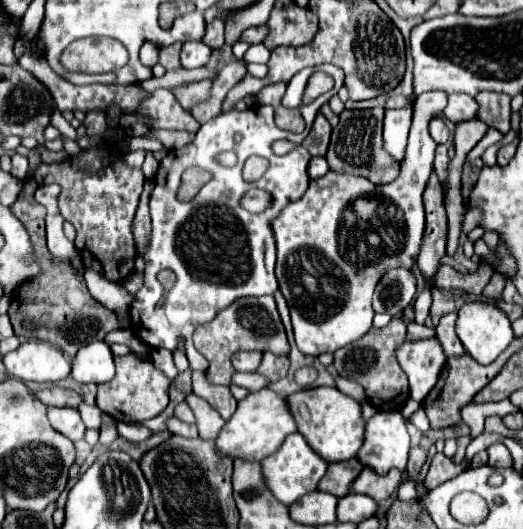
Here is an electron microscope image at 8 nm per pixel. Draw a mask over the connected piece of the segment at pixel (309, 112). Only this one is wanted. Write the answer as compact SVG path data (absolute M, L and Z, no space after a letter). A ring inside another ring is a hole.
M320 65L320 67L316 67L316 69L314 69L314 67L306 67L306 69L304 69L304 71L300 71L300 73L296 75L296 77L292 77L292 81L288 83L288 89L286 89L286 95L282 97L282 105L284 105L284 107L288 107L288 109L300 109L300 113L302 113L302 117L304 117L304 121L306 121L306 129L304 129L302 133L298 133L298 135L294 135L294 133L288 133L288 131L282 131L282 129L278 129L278 127L276 127L276 123L274 123L274 107L270 107L270 105L254 105L254 107L250 107L250 109L246 109L246 111L228 111L228 113L220 113L218 117L214 117L212 121L208 121L208 123L204 123L204 125L202 125L202 127L198 129L198 133L196 133L196 139L194 139L192 143L188 143L188 145L184 145L182 149L172 149L172 151L168 151L168 155L166 155L166 157L164 157L164 159L160 161L160 167L158 167L158 173L156 173L156 177L154 177L154 181L156 181L156 187L154 187L154 191L152 191L152 195L150 195L150 215L152 215L152 237L150 237L150 241L148 241L148 247L146 247L146 251L144 251L144 261L146 261L146 269L144 269L144 285L142 285L142 287L138 289L138 293L134 295L134 301L132 301L132 309L130 309L130 315L132 315L132 317L134 317L134 321L136 321L136 323L134 323L134 331L138 333L138 337L140 337L140 339L142 339L142 341L144 341L146 345L150 345L150 347L154 347L154 349L170 349L170 351L172 351L172 349L174 349L174 345L176 345L176 337L184 337L184 339L186 339L186 355L188 355L188 361L190 361L190 369L198 369L198 371L206 371L206 369L208 369L208 361L206 361L206 357L204 357L204 355L200 355L200 353L196 351L196 347L194 347L194 343L192 343L192 333L194 333L194 329L196 329L196 327L198 327L200 323L206 323L206 321L212 321L212 319L214 319L214 315L216 315L216 313L218 313L220 309L224 309L224 307L228 307L228 305L230 305L230 303L232 303L234 299L238 299L238 297L250 297L250 295L254 295L254 297L260 297L260 295L272 295L272 293L274 293L274 291L278 289L278 281L276 281L276 275L274 275L274 263L276 263L276 245L274 245L274 241L272 241L272 231L270 231L270 227L268 227L268 221L272 221L272 219L274 219L274 217L278 215L278 211L280 211L280 209L282 209L282 207L284 207L286 203L290 203L290 201L296 201L296 199L300 199L300 197L304 195L304 191L308 189L308 181L310 181L310 179L308 179L308 161L310 161L310 155L308 155L308 151L306 151L306 149L304 149L304 147L302 147L300 143L302 143L302 141L304 141L304 137L306 137L306 135L310 133L310 129L312 129L312 123L314 123L314 117L318 115L318 111L320 111L320 107L322 107L324 103L328 103L328 101L330 101L330 97L334 97L334 95L338 93L338 89L342 87L342 83L344 83L344 71L340 71L340 69L336 67L336 65ZM316 69L318 69L318 71L324 71L324 73L328 73L328 75L330 75L330 77L334 79L334 87L332 87L332 89L330 89L328 93L324 93L324 95L320 95L320 97L318 97L316 101L312 101L312 103L308 103L308 105L304 105L304 103L302 103L302 95L304 95L304 89L306 89L306 83L308 83L308 79L310 79L310 75L312 75L312 73L316 71ZM236 133L240 133L240 135L242 135L242 139L240 139L240 143L234 143L234 135L236 135ZM276 139L292 139L292 141L294 141L294 143L296 143L298 147L296 147L294 151L290 151L288 155L284 155L284 157L278 157L278 155L274 155L274 153L272 153L272 149L270 149L270 145L272 145L272 141L276 141ZM230 149L234 149L234 151L238 151L238 163L236 163L234 167L224 167L224 165L218 165L218 163L216 163L216 153L222 153L222 151L230 151ZM250 155L262 155L262 157L266 157L266 159L270 161L270 165L268 165L268 171L264 173L264 177L262 177L262 179L258 179L258 181L254 181L254 183L248 183L248 181L244 181L244 179L242 179L242 165L244 165L244 159L248 159ZM194 165L196 165L196 167L202 167L202 169L206 169L206 171L210 171L210 173L212 173L212 179L210 179L210 181L208 181L208 183L206 183L206 185L204 185L204 187L200 189L200 193L198 193L198 195L196 195L196 197L194 197L192 201L180 201L180 199L178 199L178 189L180 189L180 181L182 181L182 173L184 173L184 171L186 171L188 167L194 167ZM248 189L264 189L264 191L268 191L268 193L272 195L272 203L270 203L270 207L268 207L266 211L262 211L262 213L258 213L258 215L252 215L250 211L246 211L246 209L242 207L242 203L240 203L240 199L242 199L242 195L244 195L244 193L246 193ZM164 267L168 267L168 269L172 269L172 271L176 273L176 281L174 281L174 287L172 287L170 291L166 291L166 289L164 289L164 287L160 285L160 281L158 281L158 277L156 277L156 275L158 275L158 271L160 271L160 269L164 269Z

